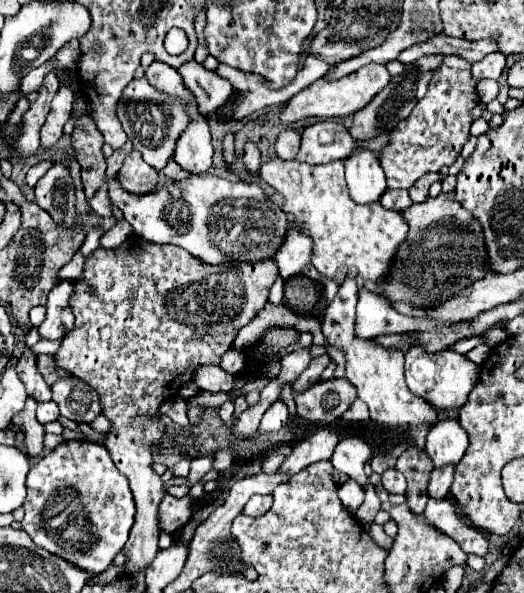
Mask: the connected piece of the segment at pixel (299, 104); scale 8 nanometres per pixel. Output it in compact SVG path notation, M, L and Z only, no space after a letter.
M369 63L341 79L317 79L315 83L311 83L307 89L299 91L295 97L289 99L289 103L283 107L283 111L279 113L281 121L285 125L301 121L301 119L309 119L309 117L319 117L319 119L341 119L347 115L355 115L359 109L363 109L387 83L389 83L391 75L389 71L379 65L379 63Z

